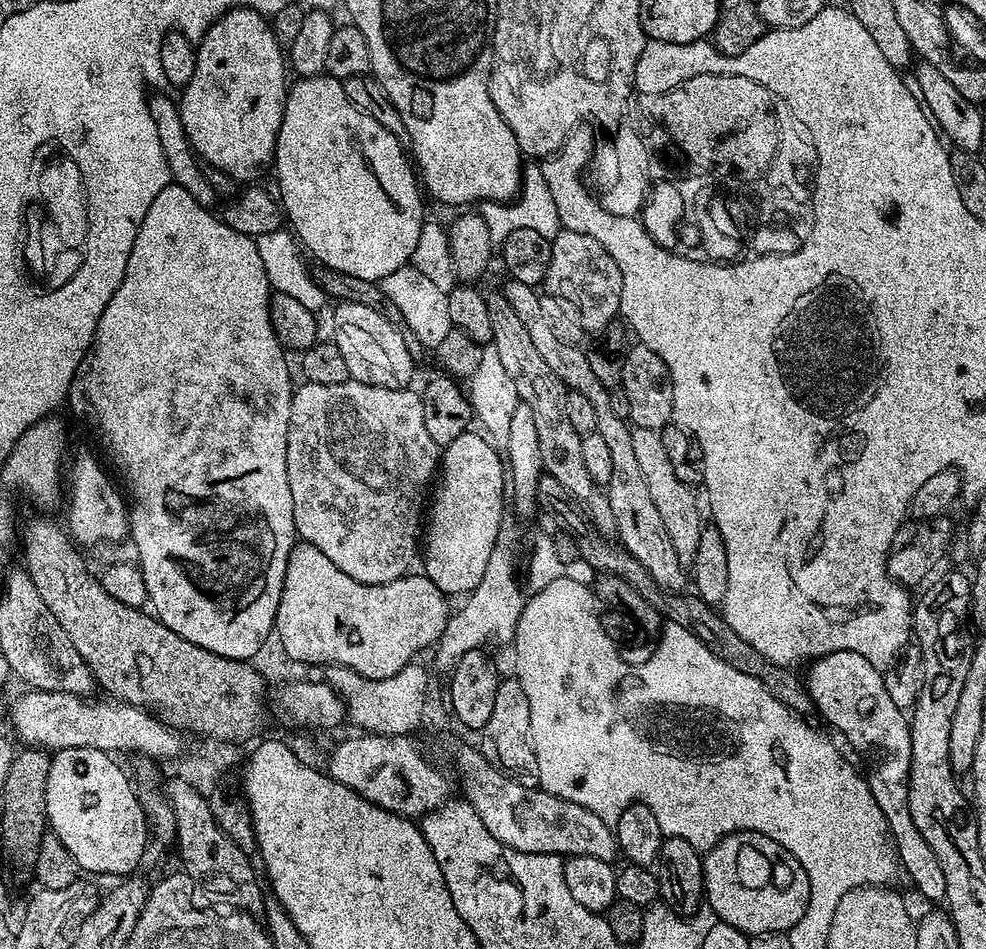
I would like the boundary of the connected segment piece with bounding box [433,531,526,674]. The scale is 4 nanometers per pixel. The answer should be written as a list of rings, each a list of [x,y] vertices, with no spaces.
[[[507,531],[504,536],[504,543],[501,550],[490,554],[489,565],[486,566],[482,581],[465,599],[465,602],[467,601],[464,606],[466,624],[460,624],[456,614],[449,615],[446,630],[433,651],[433,654],[435,653],[434,666],[438,671],[451,674],[468,653],[485,649],[489,643],[508,643],[509,645],[515,639],[516,626],[520,620],[521,610],[525,606],[526,596],[525,593],[522,594],[514,576],[515,534]]]

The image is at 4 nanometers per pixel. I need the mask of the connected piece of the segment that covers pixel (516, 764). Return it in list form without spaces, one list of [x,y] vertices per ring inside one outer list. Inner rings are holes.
[[[515,678],[501,679],[494,699],[493,714],[486,722],[478,743],[479,751],[483,752],[498,771],[504,773],[514,782],[527,788],[539,785],[538,758],[532,749],[530,734],[530,702],[526,702],[526,690],[522,690],[519,680]]]

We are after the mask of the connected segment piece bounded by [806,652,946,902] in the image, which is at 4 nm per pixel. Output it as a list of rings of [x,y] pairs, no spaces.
[[[835,652],[819,656],[807,665],[808,696],[815,711],[824,715],[824,720],[832,728],[844,732],[848,744],[856,752],[864,755],[868,763],[866,779],[878,810],[882,810],[894,851],[898,857],[899,867],[912,879],[912,884],[928,900],[944,900],[946,894],[946,877],[942,875],[942,866],[934,858],[934,850],[926,846],[926,838],[918,834],[914,818],[910,818],[908,801],[908,775],[912,761],[912,734],[908,728],[905,713],[890,698],[884,685],[881,669],[875,668],[862,654],[857,652]]]

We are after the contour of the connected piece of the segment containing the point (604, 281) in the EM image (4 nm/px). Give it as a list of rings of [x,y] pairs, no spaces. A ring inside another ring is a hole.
[[[561,230],[557,232],[556,239],[552,241],[550,266],[544,276],[543,287],[547,295],[556,296],[559,300],[570,302],[578,310],[580,321],[585,333],[600,332],[612,319],[620,316],[620,303],[622,302],[622,270],[618,270],[618,262],[606,254],[606,250],[594,238],[586,234],[578,234]]]

